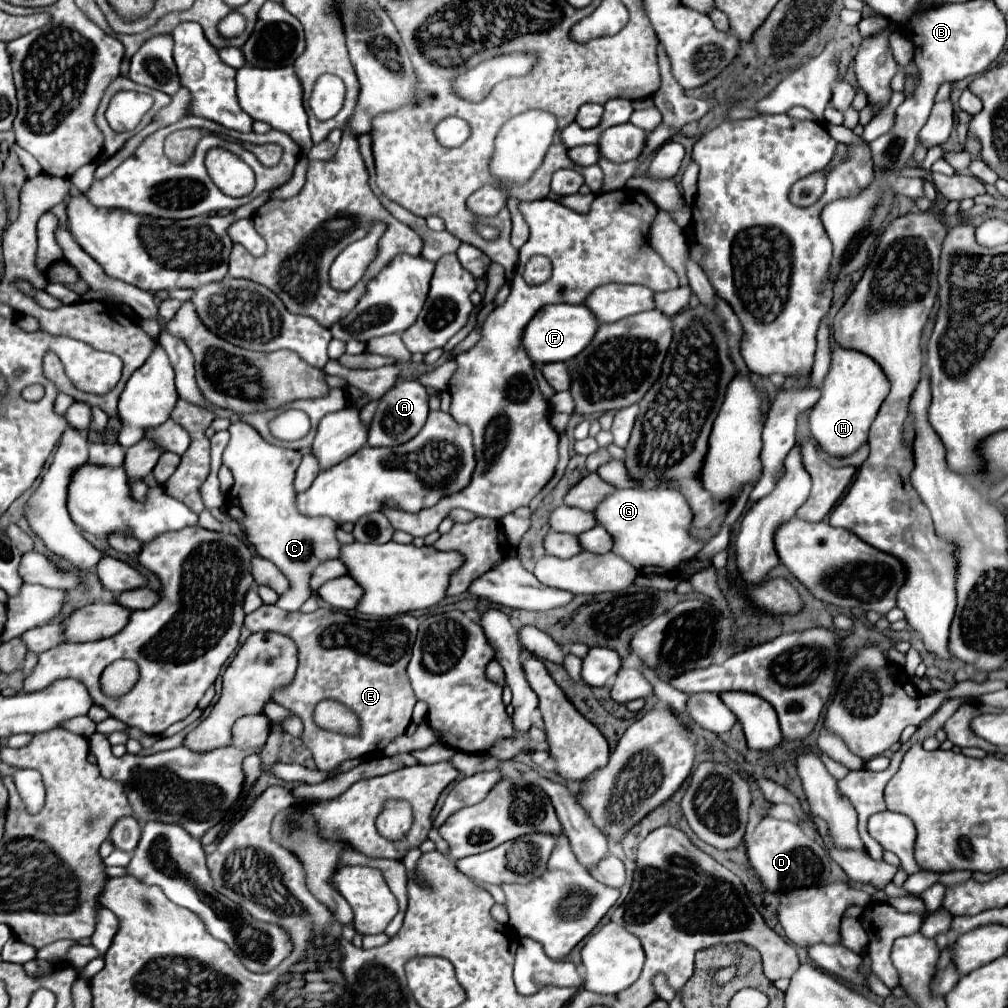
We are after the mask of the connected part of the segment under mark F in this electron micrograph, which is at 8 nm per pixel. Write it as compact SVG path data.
M567 303L545 305L527 323L523 331L525 335L521 335L521 345L527 349L533 363L569 361L571 357L581 353L585 345L589 345L589 341L593 339L593 333L597 331L597 325L599 325L597 319L593 317L593 313L589 313L585 305L567 305Z

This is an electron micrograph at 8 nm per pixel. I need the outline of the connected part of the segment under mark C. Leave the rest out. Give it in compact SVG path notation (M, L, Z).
M233 421L229 433L231 439L223 451L223 465L231 469L235 485L227 493L227 513L243 523L247 541L255 547L257 555L273 561L291 581L289 591L279 597L277 605L285 611L297 611L311 595L311 569L323 561L339 557L339 541L335 539L337 523L329 517L307 517L297 513L299 509L293 493L295 471L301 463L301 455L297 451L269 445L243 421Z

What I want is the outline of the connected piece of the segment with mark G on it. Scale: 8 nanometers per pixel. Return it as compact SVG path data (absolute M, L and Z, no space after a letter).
M615 489L597 507L595 519L613 537L613 553L629 561L641 573L661 571L673 575L683 559L691 559L703 543L689 537L691 509L683 495L673 489Z

